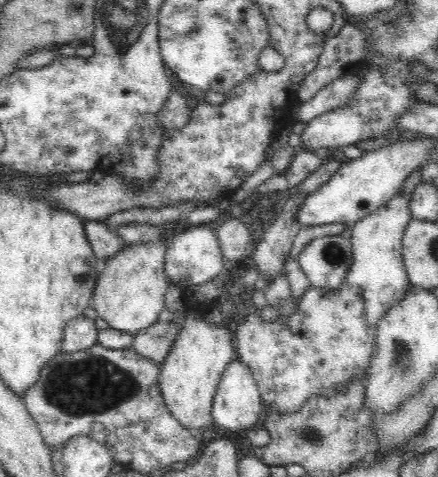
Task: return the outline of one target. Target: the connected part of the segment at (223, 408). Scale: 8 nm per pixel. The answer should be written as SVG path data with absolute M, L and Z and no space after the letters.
M238 358L232 361L224 370L213 398L211 406L212 423L220 428L232 431L258 427L261 424L265 408L258 385L254 381L251 371Z

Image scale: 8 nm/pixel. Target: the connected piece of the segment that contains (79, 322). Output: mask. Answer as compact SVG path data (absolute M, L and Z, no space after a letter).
M76 315L70 319L63 330L61 350L64 353L86 350L97 343L98 328L94 319L86 315Z

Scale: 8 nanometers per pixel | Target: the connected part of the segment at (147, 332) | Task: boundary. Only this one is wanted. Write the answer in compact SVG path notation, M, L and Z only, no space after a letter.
M156 321L152 326L145 328L134 335L132 348L146 360L161 364L170 352L181 324Z

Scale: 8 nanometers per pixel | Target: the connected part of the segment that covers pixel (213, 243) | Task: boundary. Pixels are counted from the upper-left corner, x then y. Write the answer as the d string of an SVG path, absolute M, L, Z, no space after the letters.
M196 225L189 227L184 232L176 233L172 242L166 248L165 268L166 277L169 284L174 284L183 289L186 284L198 286L204 283L210 283L216 279L223 269L222 249L218 245L216 230L208 228L208 225Z

